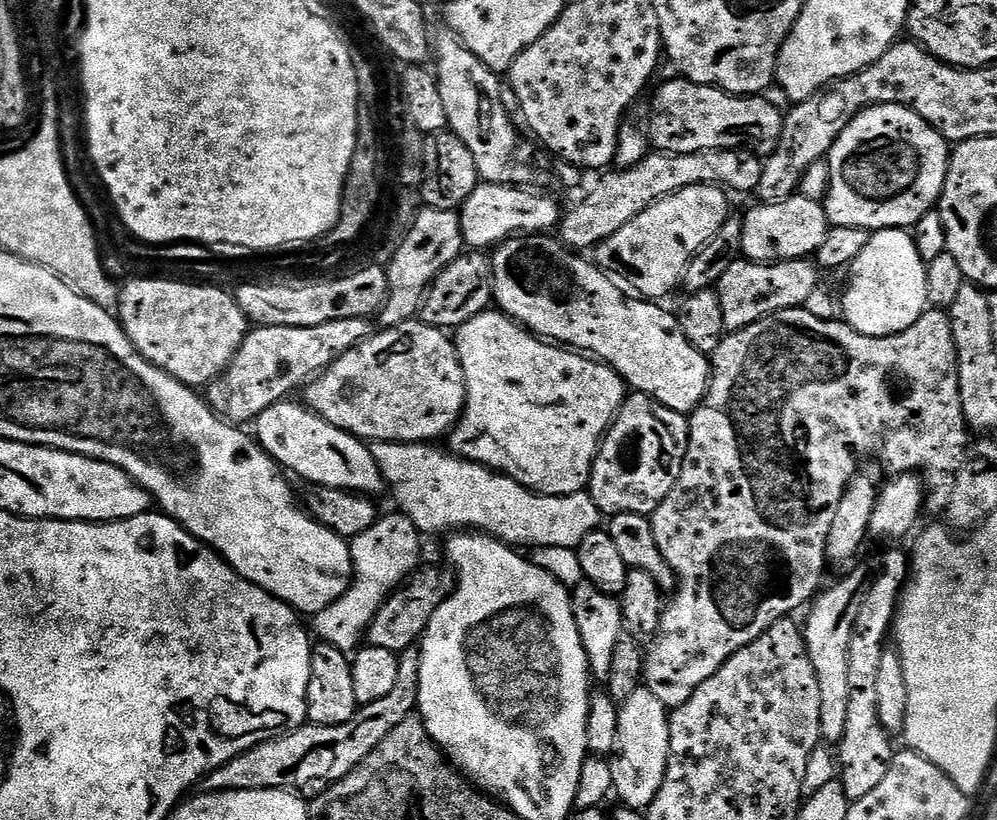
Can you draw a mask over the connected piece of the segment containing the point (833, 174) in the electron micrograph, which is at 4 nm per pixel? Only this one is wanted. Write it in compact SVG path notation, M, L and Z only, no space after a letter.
M876 104L872 108L863 108L848 123L846 130L842 130L842 134L838 134L838 138L832 143L832 148L826 157L829 168L829 186L828 194L822 203L824 205L824 212L828 216L829 225L834 228L838 226L867 228L869 233L881 232L884 228L911 229L926 213L933 211L937 207L940 195L944 189L944 183L946 182L949 155L949 141L945 140L943 136L938 135L913 108L903 108L900 104Z

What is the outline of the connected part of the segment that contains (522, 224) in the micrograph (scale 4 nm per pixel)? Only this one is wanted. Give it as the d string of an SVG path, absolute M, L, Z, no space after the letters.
M477 184L470 198L458 209L465 245L472 250L492 250L513 236L551 233L561 223L562 209L556 205L554 197L532 190L515 184Z

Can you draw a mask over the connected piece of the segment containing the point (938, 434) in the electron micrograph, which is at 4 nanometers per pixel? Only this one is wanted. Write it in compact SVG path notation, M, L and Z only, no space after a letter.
M802 306L775 312L773 316L762 318L758 322L754 322L745 328L740 328L736 332L728 332L727 335L725 335L724 341L718 346L718 350L714 350L710 354L708 393L704 396L704 401L690 413L690 419L688 421L688 449L686 450L686 458L682 462L682 474L678 474L678 482L674 482L674 490L670 490L670 494L666 494L666 498L658 506L658 510L652 513L650 517L652 525L654 526L654 542L658 542L658 550L662 550L662 558L666 558L666 562L672 568L672 575L676 577L678 587L671 597L670 606L665 607L664 613L660 616L660 629L658 629L654 637L654 643L656 643L656 645L654 645L652 649L649 647L644 657L644 684L668 710L682 706L682 702L686 702L690 698L690 694L694 694L694 690L698 690L698 686L702 686L702 682L710 679L734 653L742 650L746 646L750 646L750 642L754 642L770 626L774 626L774 622L796 614L792 612L798 611L800 607L803 609L805 605L821 591L822 583L820 584L820 579L824 576L824 564L826 565L824 551L828 545L830 526L834 526L834 514L838 514L838 504L842 502L842 498L846 494L848 483L858 475L859 468L856 467L860 464L860 456L877 456L877 458L892 471L892 474L919 474L923 479L926 489L927 511L929 513L932 511L938 512L938 514L944 514L950 502L950 496L954 494L954 490L956 489L956 482L960 472L964 469L966 463L966 457L964 457L964 455L966 455L967 452L969 455L970 452L970 440L968 444L968 436L970 437L970 429L968 421L964 419L964 406L962 404L962 398L960 397L960 372L956 369L954 334L952 333L952 322L947 311L929 310L923 312L918 318L918 322L914 322L914 326L910 326L906 330L902 330L893 336L867 336L866 334L858 334L858 330L854 330L850 325L845 324L843 319L823 320L822 318L815 317L814 314L808 313Z

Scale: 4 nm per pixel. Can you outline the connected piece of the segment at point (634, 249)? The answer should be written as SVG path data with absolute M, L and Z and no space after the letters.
M714 184L686 186L685 189L662 197L648 209L642 210L632 221L626 222L612 237L605 238L595 246L595 263L599 264L609 276L619 278L625 285L628 283L633 288L631 291L637 297L653 302L663 301L663 296L668 296L675 288L681 287L686 266L696 257L696 253L706 246L706 242L710 242L710 238L714 238L714 234L718 234L718 230L722 230L722 226L730 219L728 197L730 197L729 193L723 187Z

